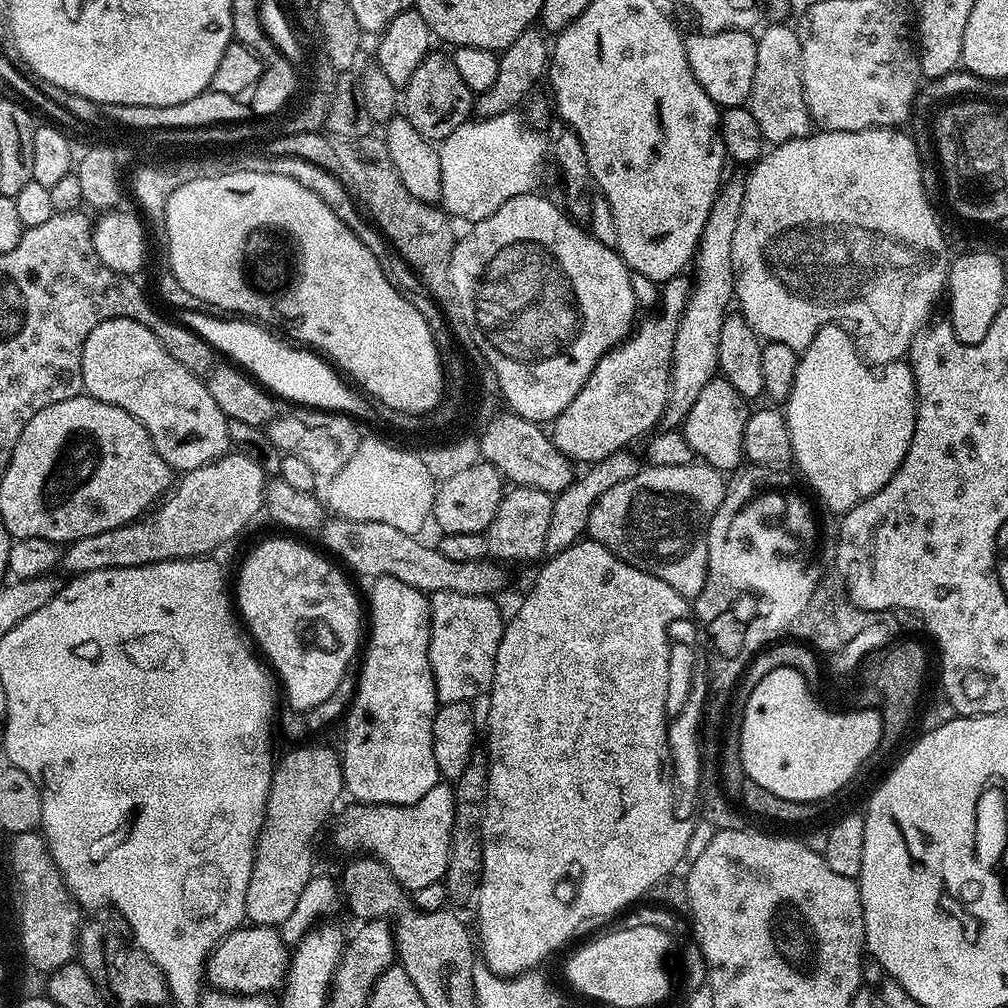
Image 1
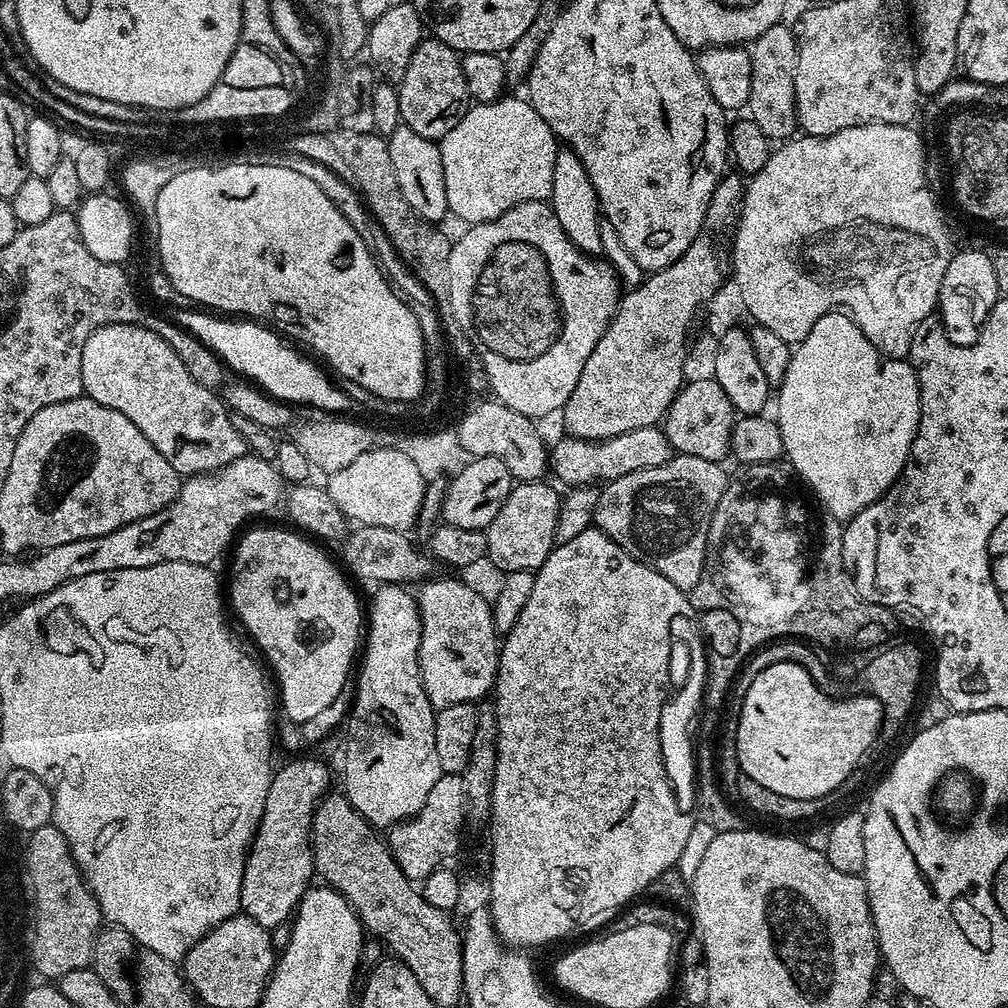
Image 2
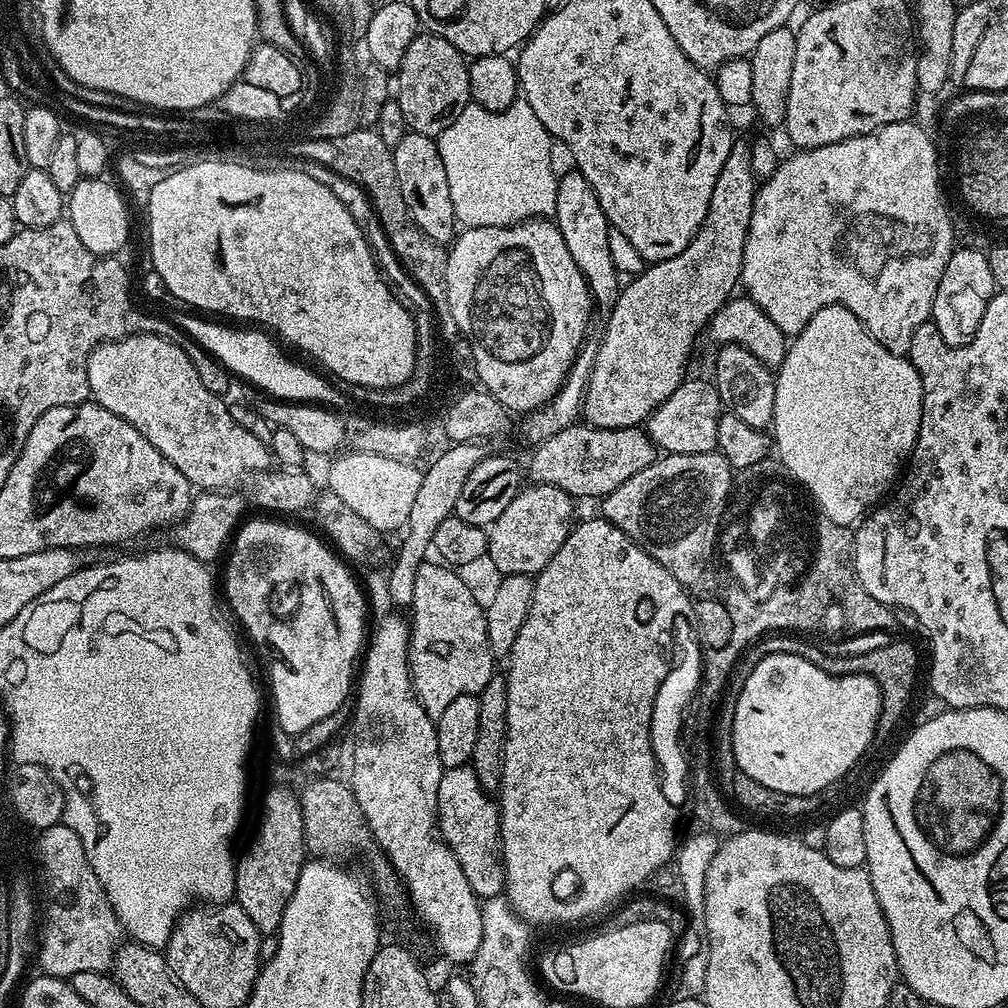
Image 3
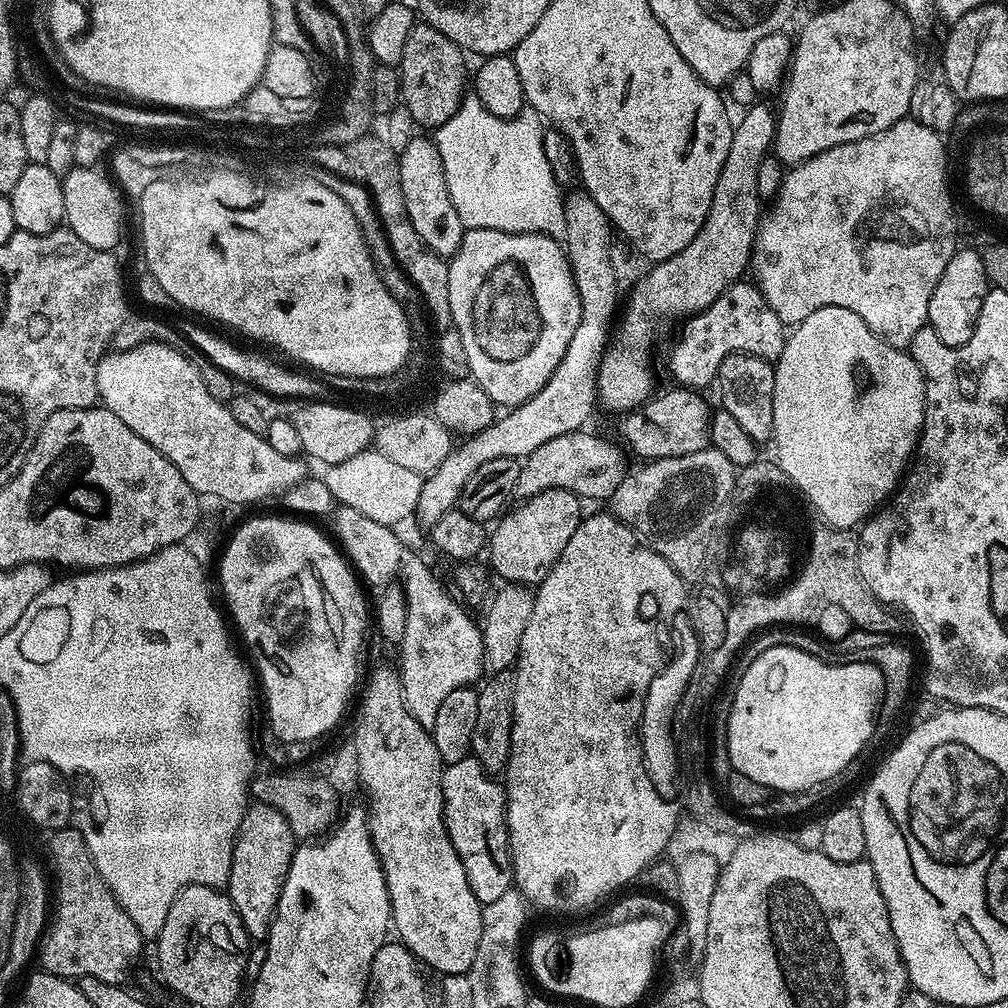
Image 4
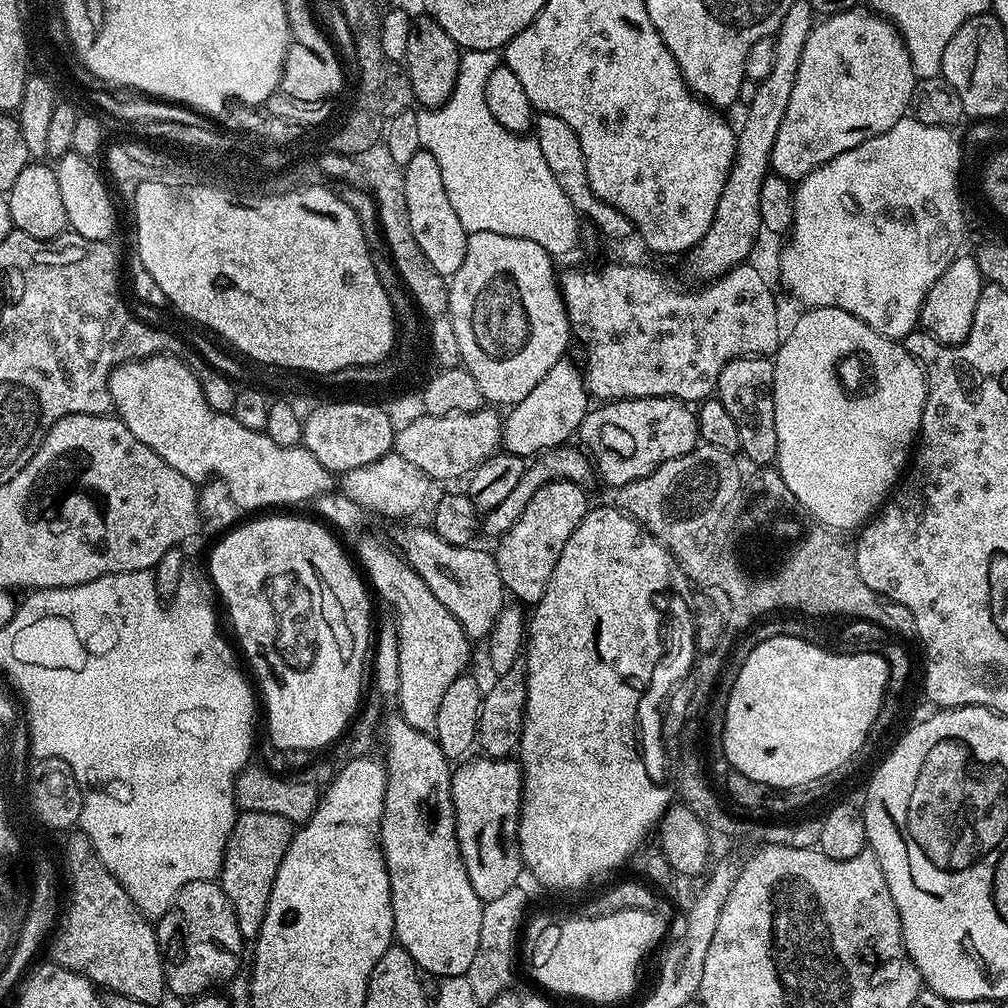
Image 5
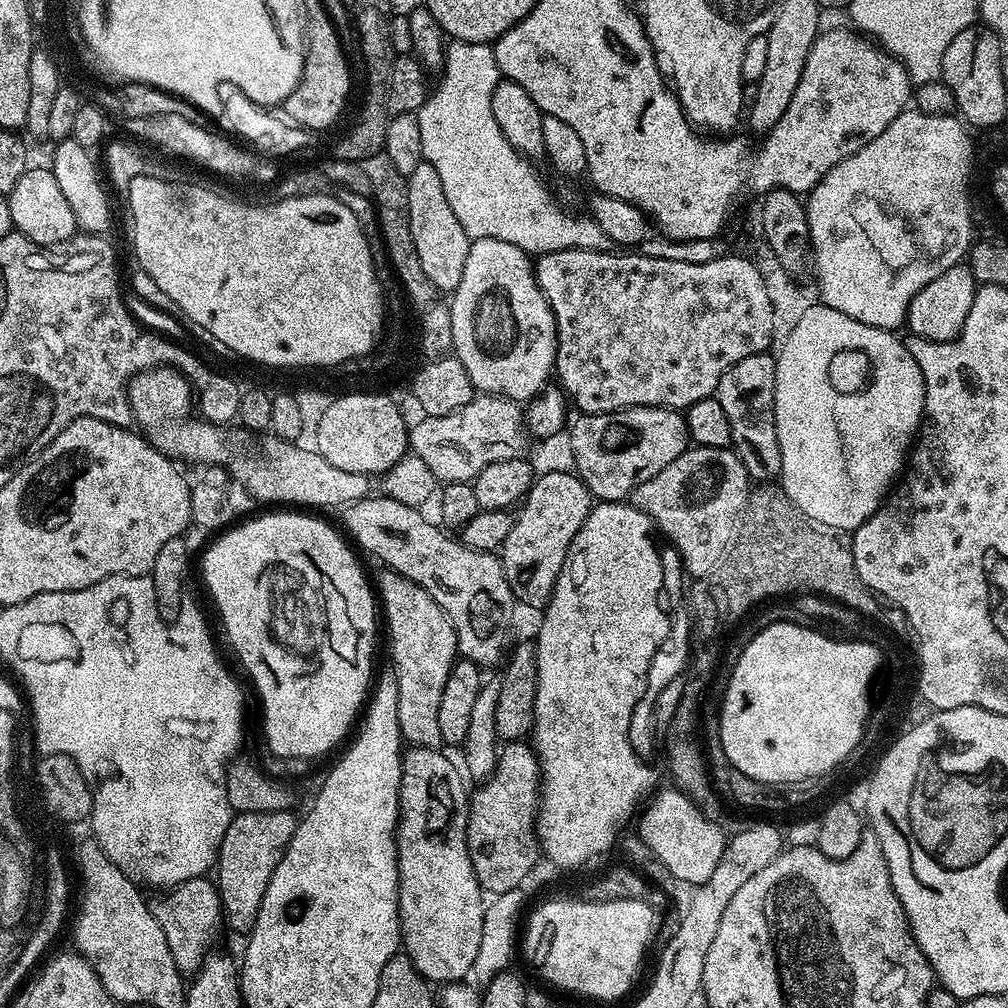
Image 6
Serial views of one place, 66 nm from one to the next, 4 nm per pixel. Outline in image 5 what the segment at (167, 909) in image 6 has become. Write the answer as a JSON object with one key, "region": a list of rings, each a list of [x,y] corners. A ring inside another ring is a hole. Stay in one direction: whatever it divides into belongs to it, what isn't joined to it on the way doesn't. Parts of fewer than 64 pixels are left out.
{"region":[[[191,880],[178,890],[166,914],[159,917],[155,925],[156,940],[160,944],[160,954],[164,957],[164,983],[167,991],[176,996],[195,998],[203,996],[215,980],[231,981],[232,975],[241,967],[236,955],[246,947],[243,934],[238,930],[236,915],[230,898],[221,890],[216,880]]]}

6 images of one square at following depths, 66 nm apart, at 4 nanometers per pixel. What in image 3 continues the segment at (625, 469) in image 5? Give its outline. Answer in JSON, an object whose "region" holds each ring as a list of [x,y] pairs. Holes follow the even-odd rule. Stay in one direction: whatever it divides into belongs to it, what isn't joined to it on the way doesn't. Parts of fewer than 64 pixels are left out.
{"region":[[[686,378],[652,412],[646,421],[649,438],[656,443],[657,449],[664,454],[706,454],[716,451],[718,422],[722,415],[720,396],[716,393],[715,383]]]}

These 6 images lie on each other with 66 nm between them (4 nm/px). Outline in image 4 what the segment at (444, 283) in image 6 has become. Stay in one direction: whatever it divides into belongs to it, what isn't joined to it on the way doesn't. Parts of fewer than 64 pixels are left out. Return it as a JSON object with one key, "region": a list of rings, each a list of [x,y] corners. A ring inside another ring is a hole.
{"region":[[[420,134],[413,135],[410,142],[398,154],[402,195],[406,198],[406,214],[410,214],[410,222],[414,230],[418,230],[418,238],[434,254],[450,258],[458,250],[465,234],[462,218],[458,218],[458,210],[454,210],[454,202],[450,202],[450,190],[446,186],[446,174],[442,170],[442,154],[438,154],[435,139],[428,140]]]}

